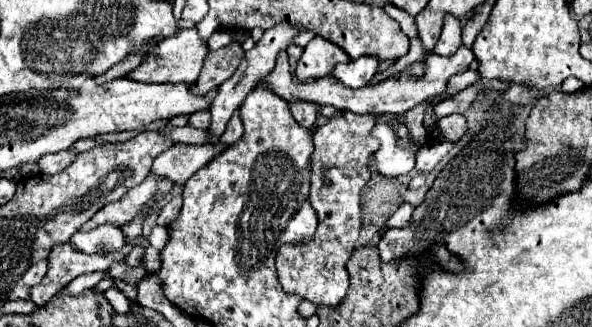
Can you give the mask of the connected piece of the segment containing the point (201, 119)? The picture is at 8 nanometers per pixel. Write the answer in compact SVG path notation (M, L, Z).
M209 110L195 112L195 114L189 118L189 124L195 126L195 128L209 128L209 124L211 124L211 114L209 114Z

